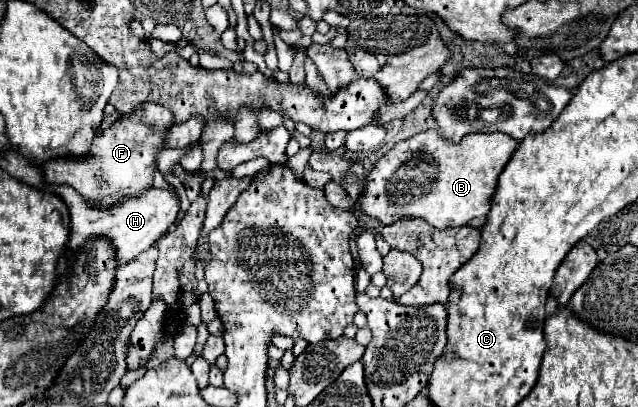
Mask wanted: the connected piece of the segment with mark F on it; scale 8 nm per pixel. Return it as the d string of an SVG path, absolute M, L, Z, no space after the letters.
M149 104L145 112L141 110L123 116L111 128L103 130L101 136L95 138L93 154L89 158L83 160L59 158L47 162L43 168L45 178L49 184L67 184L87 198L103 198L111 192L123 192L123 194L145 192L153 184L155 154L159 148L165 148L163 138L171 124L173 124L173 114L167 108L159 104Z

